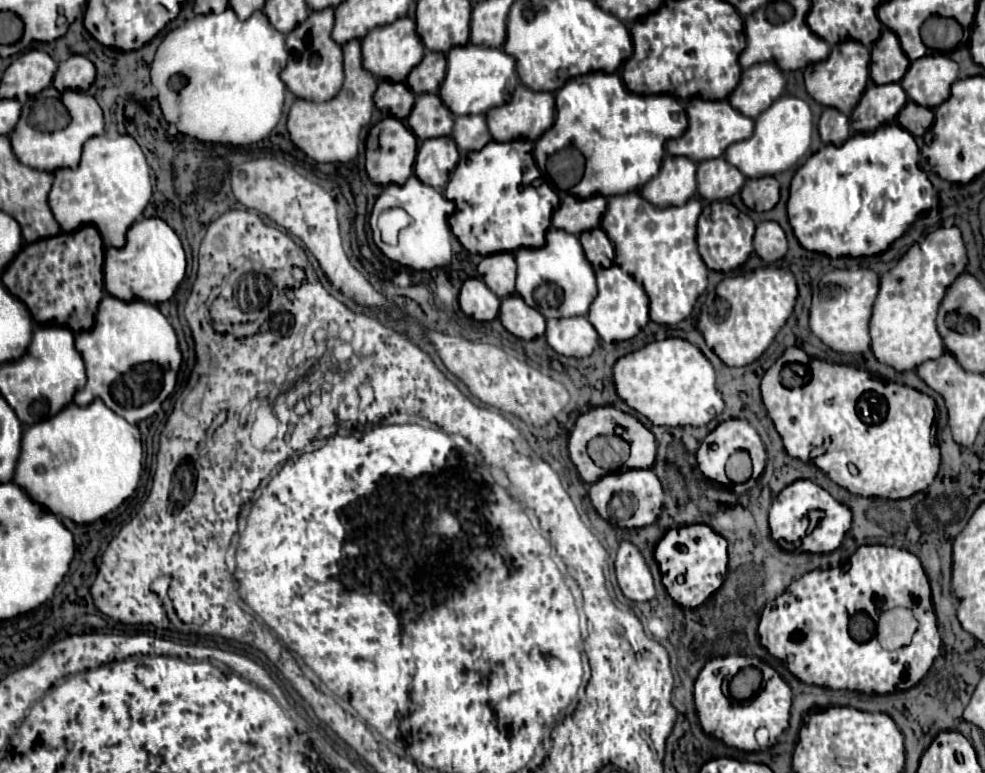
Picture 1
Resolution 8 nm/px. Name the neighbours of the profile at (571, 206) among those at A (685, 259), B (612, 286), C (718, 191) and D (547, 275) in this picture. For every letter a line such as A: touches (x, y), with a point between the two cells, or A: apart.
A: touches (604, 212)
B: apart
C: apart
D: touches (564, 230)

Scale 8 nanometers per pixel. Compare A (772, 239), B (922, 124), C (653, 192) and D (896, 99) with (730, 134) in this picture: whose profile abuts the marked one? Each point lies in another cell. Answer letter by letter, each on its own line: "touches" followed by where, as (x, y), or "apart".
A: apart
B: apart
C: touches (682, 155)
D: apart

